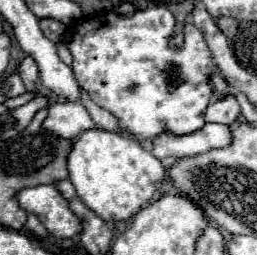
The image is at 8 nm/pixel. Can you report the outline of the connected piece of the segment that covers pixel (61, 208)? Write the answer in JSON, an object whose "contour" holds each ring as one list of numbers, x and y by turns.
{"contour":[[36,185,18,193,18,203,34,213,44,227,60,239,74,239,82,233,82,219,70,209,68,199,56,185]]}

